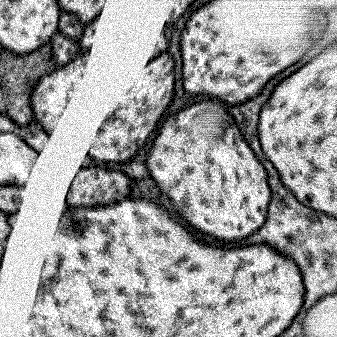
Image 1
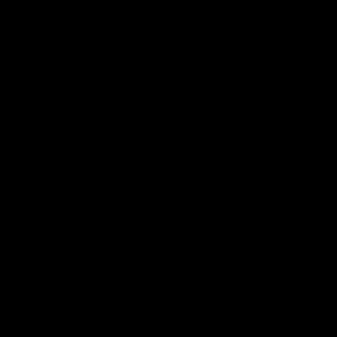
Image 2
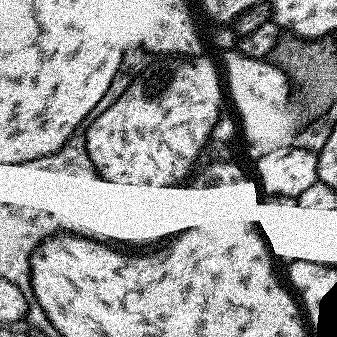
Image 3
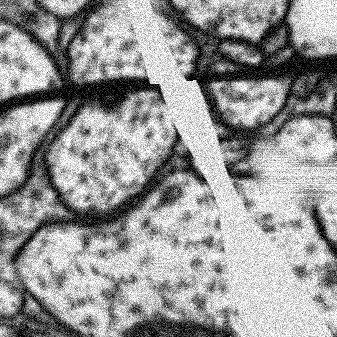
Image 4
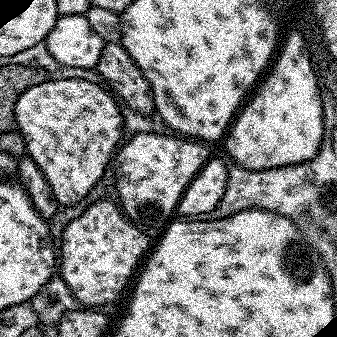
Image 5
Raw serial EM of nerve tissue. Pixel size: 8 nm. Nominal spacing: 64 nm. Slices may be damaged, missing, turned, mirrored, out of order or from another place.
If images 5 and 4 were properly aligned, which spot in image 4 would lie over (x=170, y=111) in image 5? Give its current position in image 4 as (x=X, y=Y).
(x=177, y=184)

